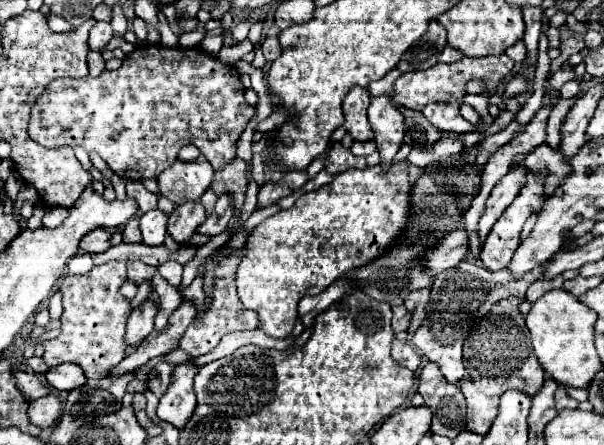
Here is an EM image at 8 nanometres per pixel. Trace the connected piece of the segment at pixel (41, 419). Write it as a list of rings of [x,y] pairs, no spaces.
[[[56,395],[40,397],[32,403],[28,403],[28,407],[30,407],[32,423],[40,429],[52,427],[56,423],[56,419],[62,415],[62,405],[60,405],[60,399]]]

